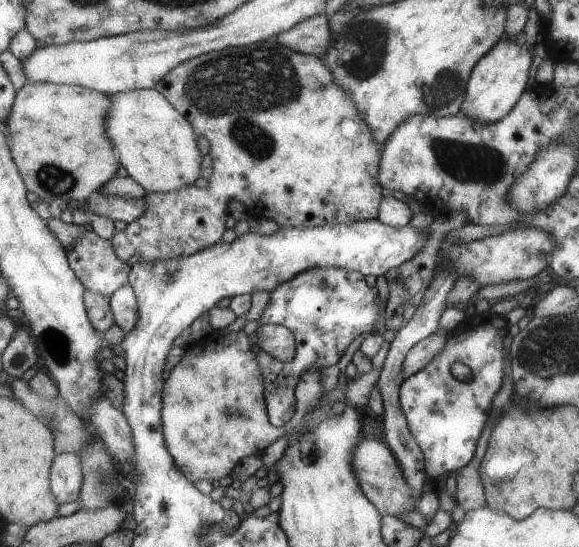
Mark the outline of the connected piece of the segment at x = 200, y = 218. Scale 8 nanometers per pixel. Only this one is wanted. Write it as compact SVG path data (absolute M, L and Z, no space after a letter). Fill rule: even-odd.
M267 40L250 46L230 47L224 51L206 53L206 55L200 55L186 63L180 63L172 71L168 71L168 75L156 85L155 89L168 99L168 102L180 115L188 119L196 133L200 133L200 136L204 136L209 141L213 172L208 180L208 187L205 188L190 186L173 192L145 193L146 211L132 223L126 224L126 227L122 231L116 232L111 239L115 252L130 267L142 265L142 263L154 263L154 261L168 261L168 259L176 259L176 257L188 257L188 255L194 255L198 251L202 252L212 245L217 245L222 241L222 236L227 230L226 220L230 216L228 205L235 200L244 205L251 217L276 221L282 228L306 229L316 226L346 225L346 223L356 223L356 221L372 221L379 217L380 201L382 201L382 186L379 182L382 146L374 141L372 129L366 125L366 121L360 115L360 110L356 109L355 101L352 101L350 95L344 91L344 87L340 87L336 83L334 75L328 71L328 67L324 65L322 59L296 53L280 43Z

